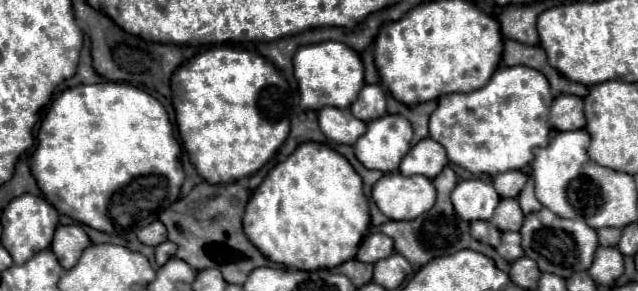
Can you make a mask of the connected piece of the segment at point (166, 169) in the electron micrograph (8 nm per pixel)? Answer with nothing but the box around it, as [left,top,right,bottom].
[31,82,183,234]

